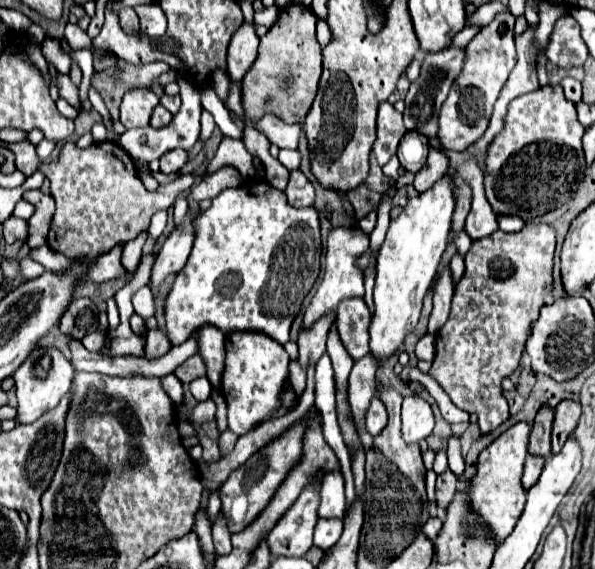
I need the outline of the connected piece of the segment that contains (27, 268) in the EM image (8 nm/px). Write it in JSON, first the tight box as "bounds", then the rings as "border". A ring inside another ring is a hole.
{"bounds":[21,258,45,278],"border":[[[23,258],[21,260],[21,274],[25,276],[25,278],[37,278],[37,276],[41,276],[45,272],[45,268],[39,264],[39,262],[35,262],[35,260],[31,260],[31,258]]]}

